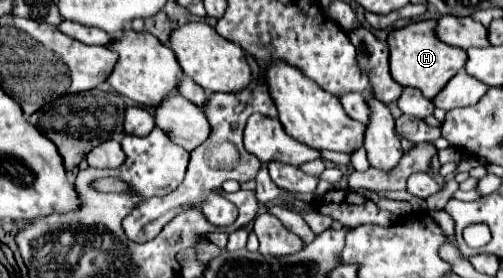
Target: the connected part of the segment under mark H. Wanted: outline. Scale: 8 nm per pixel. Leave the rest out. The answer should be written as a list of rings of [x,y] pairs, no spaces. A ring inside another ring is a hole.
[[[420,20],[420,22],[412,22],[404,28],[392,30],[388,34],[388,44],[390,44],[392,78],[400,86],[418,88],[430,100],[444,88],[444,84],[448,84],[448,80],[452,76],[456,76],[456,72],[460,68],[464,68],[464,64],[468,60],[468,54],[462,48],[454,48],[454,46],[448,46],[442,40],[438,40],[436,20]]]

